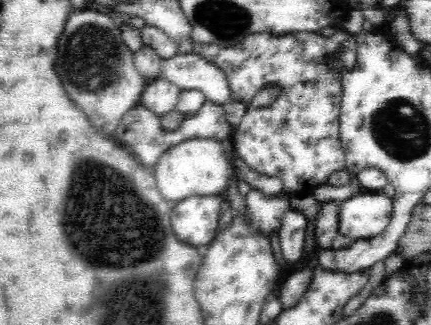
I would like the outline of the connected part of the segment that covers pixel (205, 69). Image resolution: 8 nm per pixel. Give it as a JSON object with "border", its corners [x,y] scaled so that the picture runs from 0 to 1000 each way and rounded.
{"border":[[[448,160],[381,185],[371,234],[422,280],[466,280],[483,317],[522,323],[538,308],[524,228],[499,194]]]}

